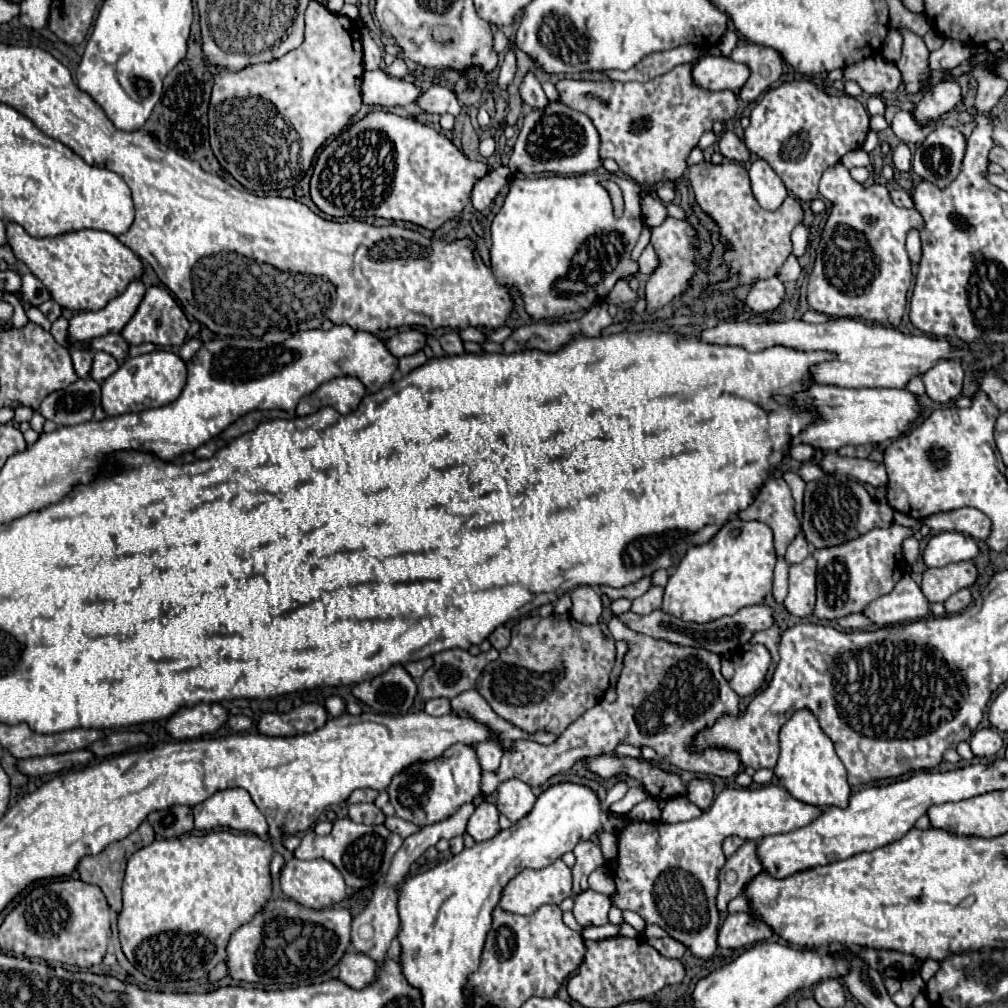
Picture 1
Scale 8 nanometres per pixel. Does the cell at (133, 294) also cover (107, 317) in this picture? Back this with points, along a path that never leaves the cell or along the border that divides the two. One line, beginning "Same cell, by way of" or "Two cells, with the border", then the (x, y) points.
Same cell, by way of (119, 303)

